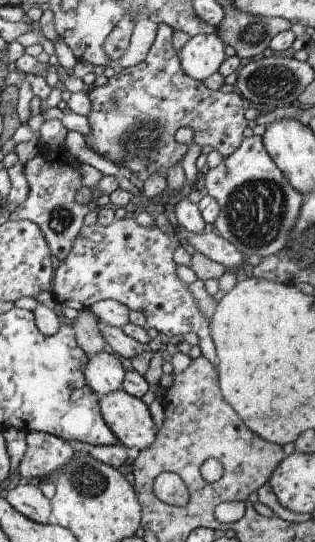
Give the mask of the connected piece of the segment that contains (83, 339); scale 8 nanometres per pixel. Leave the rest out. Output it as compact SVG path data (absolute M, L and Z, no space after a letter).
M91 307L78 312L73 323L74 332L77 332L78 344L91 355L108 350L105 337L101 332L100 318L92 312Z

